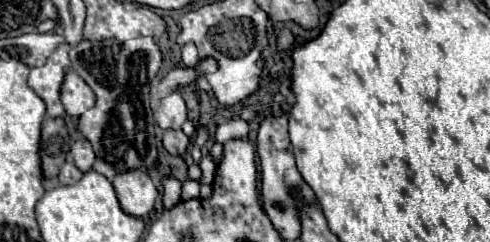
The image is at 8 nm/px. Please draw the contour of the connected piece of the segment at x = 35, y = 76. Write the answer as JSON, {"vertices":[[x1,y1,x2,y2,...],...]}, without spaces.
{"vertices":[[61,44,41,68,31,68,29,72,29,88,45,102,49,116,65,116,65,108,59,100,59,86,65,76,65,70,71,66,69,62,69,44]]}

